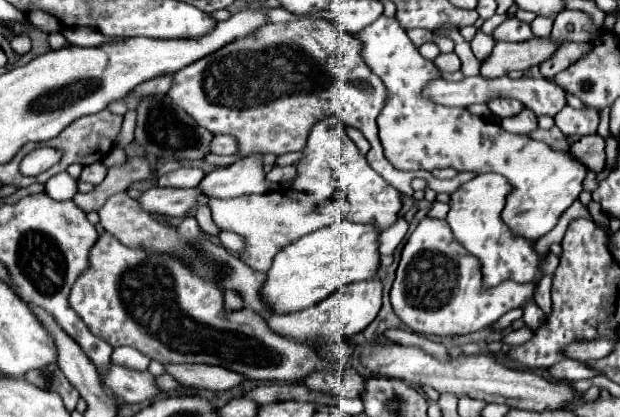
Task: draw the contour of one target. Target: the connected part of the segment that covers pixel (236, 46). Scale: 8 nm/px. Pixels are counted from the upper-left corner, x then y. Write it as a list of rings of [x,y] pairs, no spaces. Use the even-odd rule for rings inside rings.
[[[302,17],[288,23],[268,23],[262,25],[258,33],[248,35],[246,39],[234,39],[234,43],[228,43],[228,47],[222,47],[216,53],[198,59],[198,63],[192,63],[190,67],[176,71],[168,97],[210,133],[234,135],[240,145],[238,151],[240,155],[250,153],[282,155],[290,151],[302,151],[310,127],[324,115],[336,113],[342,125],[352,125],[364,133],[364,137],[370,143],[370,151],[366,153],[368,165],[378,175],[382,175],[392,187],[396,187],[404,197],[412,197],[414,191],[410,187],[410,181],[414,177],[424,177],[428,181],[428,187],[434,189],[436,193],[452,193],[456,187],[474,177],[474,173],[458,173],[454,179],[438,181],[426,171],[404,173],[388,163],[388,159],[382,153],[376,122],[378,113],[382,111],[382,105],[386,105],[388,99],[386,85],[382,83],[382,79],[378,79],[378,75],[374,75],[374,71],[370,71],[370,67],[362,59],[362,41],[358,41],[352,35],[344,35],[338,25],[322,17]]]

